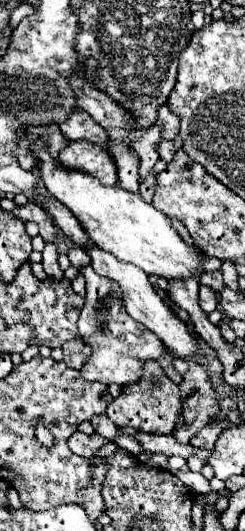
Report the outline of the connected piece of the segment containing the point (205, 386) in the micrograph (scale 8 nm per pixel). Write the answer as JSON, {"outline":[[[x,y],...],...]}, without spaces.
{"outline":[[[174,359],[174,367],[184,377],[184,381],[180,383],[184,425],[180,429],[176,429],[172,435],[180,443],[188,445],[190,439],[210,419],[214,419],[220,413],[220,409],[218,409],[218,401],[216,401],[212,383],[208,379],[208,373],[206,373],[206,369],[202,365],[186,363],[184,359]]]}

